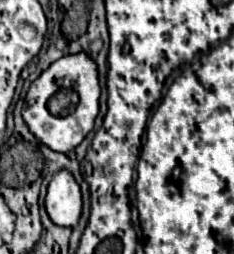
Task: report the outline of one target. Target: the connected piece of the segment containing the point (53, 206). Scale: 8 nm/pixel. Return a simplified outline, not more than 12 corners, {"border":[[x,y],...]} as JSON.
{"border":[[72,172],[52,176],[46,212],[58,226],[74,226],[82,190]]}

